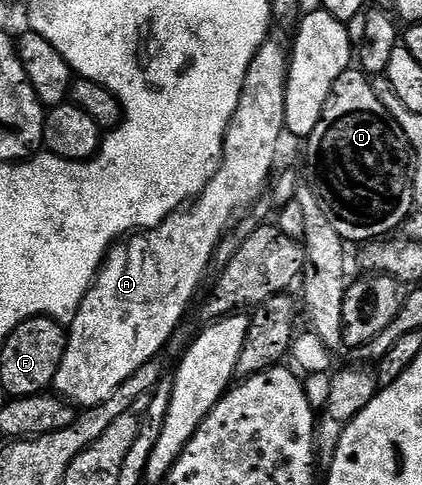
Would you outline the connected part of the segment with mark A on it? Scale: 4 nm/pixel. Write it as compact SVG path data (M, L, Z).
M275 38L265 41L261 50L257 50L253 62L249 62L249 74L245 74L245 86L241 90L239 105L227 127L223 161L219 163L217 174L213 174L209 186L190 204L165 218L165 222L132 235L126 242L114 245L107 253L94 284L85 294L75 317L69 321L67 349L61 358L61 366L53 385L54 391L64 400L80 409L92 408L105 402L105 398L109 398L109 394L113 394L113 390L117 390L117 386L121 386L121 382L125 382L133 370L141 370L141 366L156 359L160 355L158 352L178 330L195 291L202 286L203 279L207 276L207 267L212 267L217 246L236 223L235 215L242 208L249 207L266 188L268 191L269 181L276 171L275 155L279 152L279 143L285 140L288 63L289 52L286 47L283 49L281 41Z

